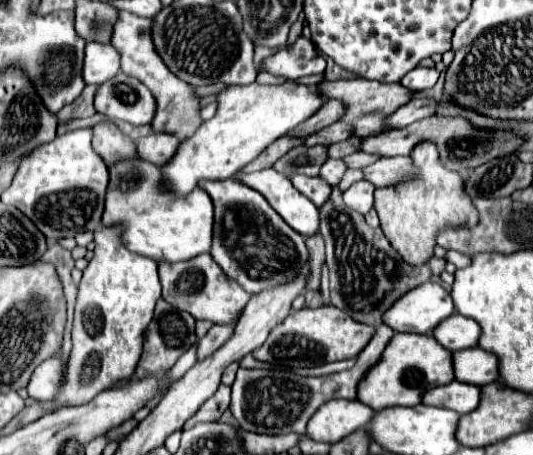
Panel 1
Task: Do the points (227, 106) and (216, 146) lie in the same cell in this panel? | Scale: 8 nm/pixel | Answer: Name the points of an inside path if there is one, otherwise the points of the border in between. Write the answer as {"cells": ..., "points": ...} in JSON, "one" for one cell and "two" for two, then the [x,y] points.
{"cells":"one","points":[[211,141]]}

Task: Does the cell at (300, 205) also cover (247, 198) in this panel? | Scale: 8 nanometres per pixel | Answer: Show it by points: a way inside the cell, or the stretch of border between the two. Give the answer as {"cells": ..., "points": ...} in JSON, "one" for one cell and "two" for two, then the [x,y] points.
{"cells":"two","points":[[233,178],[260,192],[270,203],[270,206],[278,212],[281,219],[284,219],[284,222],[293,228],[293,231],[299,232],[306,238]]}

